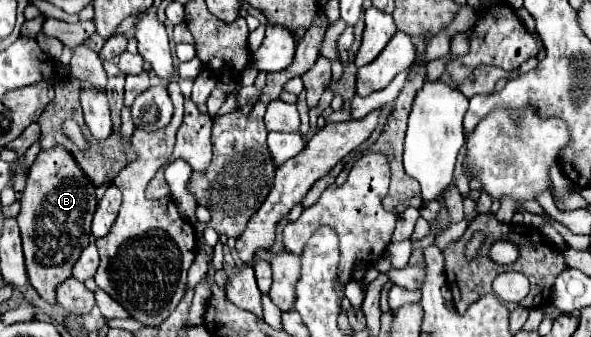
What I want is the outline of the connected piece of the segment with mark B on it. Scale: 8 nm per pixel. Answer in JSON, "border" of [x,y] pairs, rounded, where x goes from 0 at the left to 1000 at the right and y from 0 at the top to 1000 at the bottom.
{"border":[[[91,433],[61,463],[47,510],[34,605],[37,617],[27,653],[37,694],[51,843],[78,896],[91,902],[95,849],[122,819],[125,777],[152,724],[152,659],[162,623],[162,552],[146,528],[125,463],[115,457],[108,433]]]}

